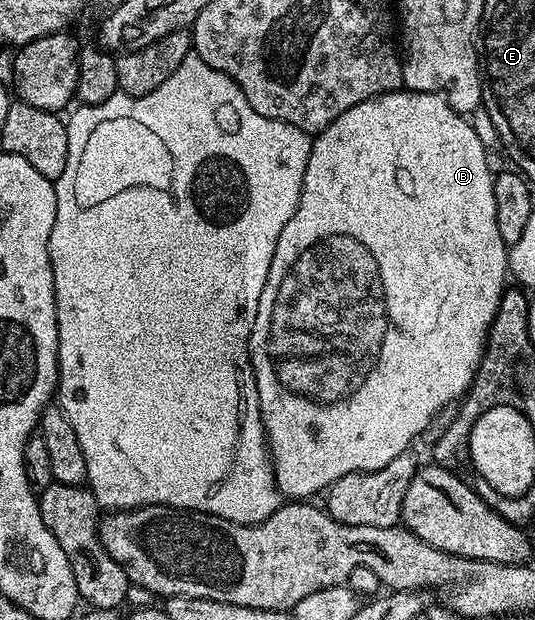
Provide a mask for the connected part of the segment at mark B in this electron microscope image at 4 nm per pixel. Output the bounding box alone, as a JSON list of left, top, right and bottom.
[250,88,508,500]

